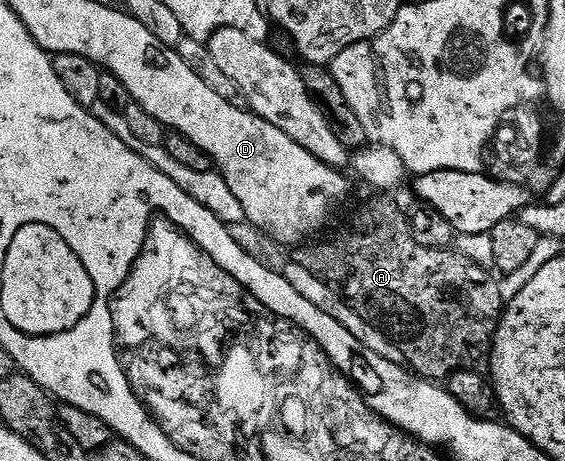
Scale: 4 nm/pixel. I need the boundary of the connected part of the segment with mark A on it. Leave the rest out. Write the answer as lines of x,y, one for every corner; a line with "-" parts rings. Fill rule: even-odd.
377,197
374,203
369,203
366,207
361,207
353,215
353,220
346,225
342,231
337,231
330,237
326,243
313,243
302,246
298,255
295,255
296,262
305,266
311,274
324,281
327,286
333,287
334,290
342,296
346,303
349,303
351,309
363,320
377,327
392,341
399,350
402,351
405,363
411,368
414,375
428,379
430,381
445,381
450,375
454,375
457,371
480,371
482,373
489,370
489,357
493,350
493,336
497,331
497,324
501,321
503,314
503,300
501,297
501,284
495,278
492,270
484,271
479,264
473,259
468,259
465,255
456,255
456,250
446,249
427,249
423,245
419,245
419,241
415,241
415,237
411,237
411,229
409,228
409,220
406,212
401,211
395,204
389,200
389,197

